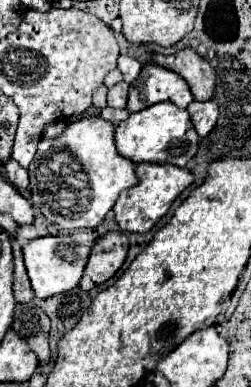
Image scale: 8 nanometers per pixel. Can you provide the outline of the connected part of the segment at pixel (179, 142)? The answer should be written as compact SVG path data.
M156 104L156 106L148 106L136 114L130 114L128 120L120 122L116 126L116 148L118 152L128 158L134 160L136 164L140 162L170 162L174 166L186 166L188 160L194 158L196 150L198 150L198 142L200 136L196 134L190 116L186 110L176 108L176 104Z

